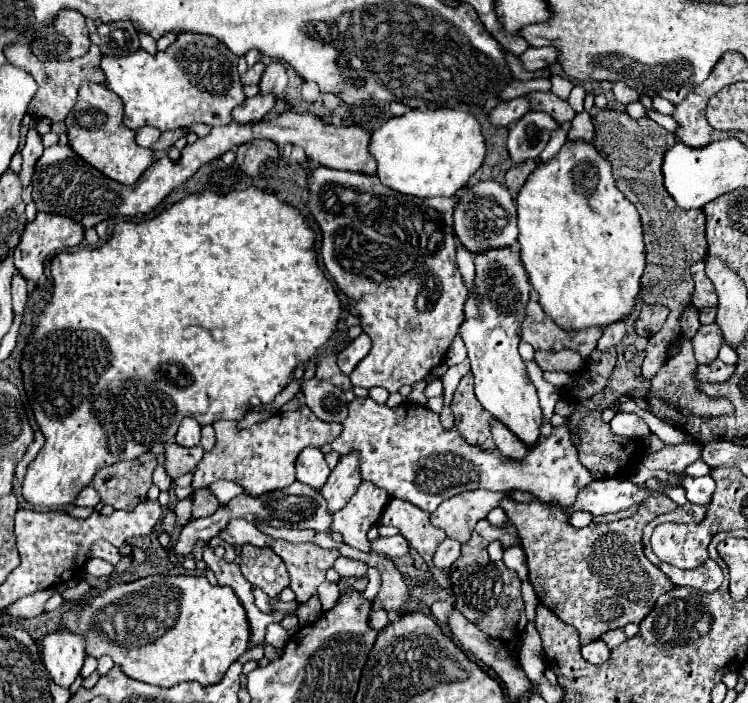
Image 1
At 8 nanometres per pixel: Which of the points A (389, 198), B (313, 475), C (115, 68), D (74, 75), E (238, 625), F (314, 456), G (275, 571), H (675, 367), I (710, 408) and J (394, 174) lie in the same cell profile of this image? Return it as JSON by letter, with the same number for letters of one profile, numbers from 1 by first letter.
{"A":1,"B":2,"C":3,"D":4,"E":5,"F":2,"G":6,"H":7,"I":7,"J":8}

